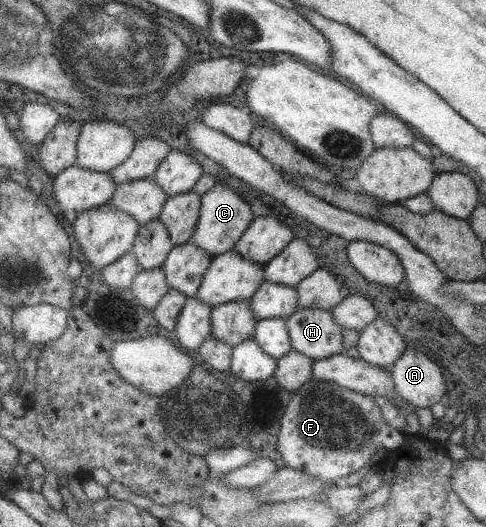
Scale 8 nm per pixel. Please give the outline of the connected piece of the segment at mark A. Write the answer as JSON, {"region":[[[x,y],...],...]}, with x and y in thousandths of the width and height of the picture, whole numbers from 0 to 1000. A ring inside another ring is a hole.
{"region":[[[840,660],[802,700],[815,744],[860,774],[885,774],[889,767],[914,759],[918,721],[877,672]]]}

